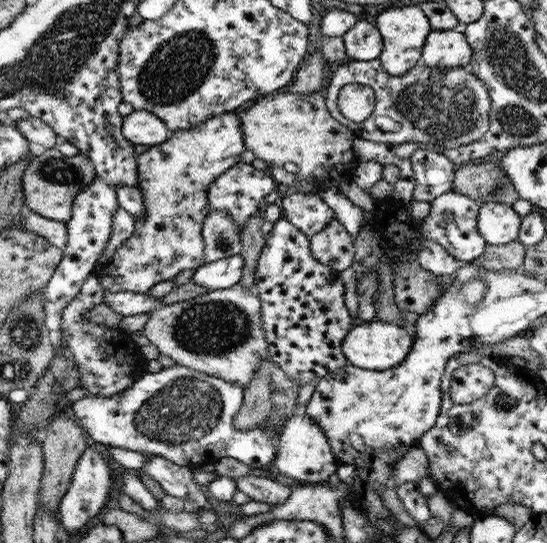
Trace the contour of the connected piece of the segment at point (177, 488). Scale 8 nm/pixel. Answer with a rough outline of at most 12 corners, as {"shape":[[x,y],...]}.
{"shape":[[145,456],[143,473],[166,494],[213,511],[192,467]]}

